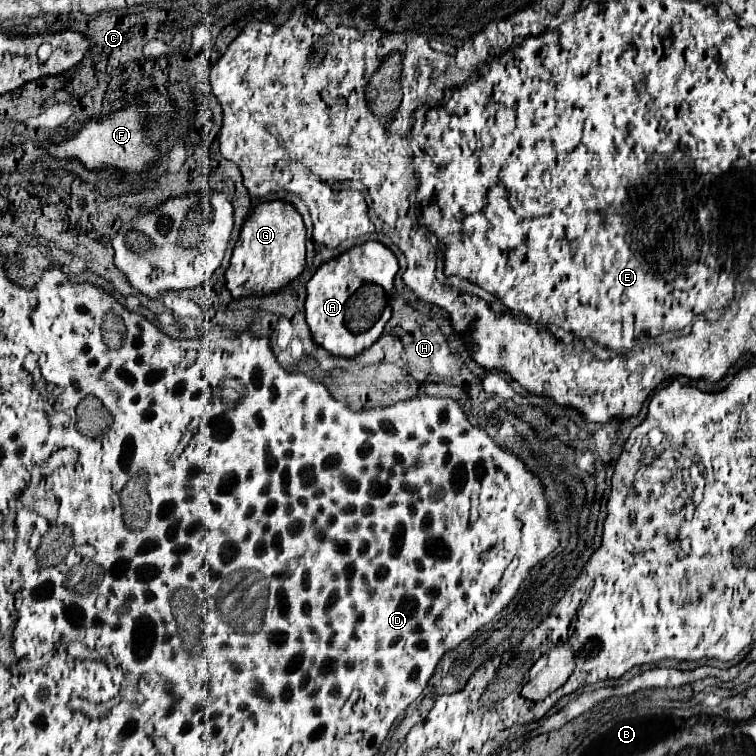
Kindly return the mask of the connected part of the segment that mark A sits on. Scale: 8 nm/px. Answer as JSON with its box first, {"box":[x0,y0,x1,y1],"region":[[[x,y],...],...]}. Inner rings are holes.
{"box":[305,243,399,357],"region":[[[365,243],[361,247],[353,247],[341,257],[323,263],[307,283],[307,301],[305,301],[307,323],[315,343],[325,347],[331,355],[339,357],[353,357],[363,349],[371,347],[383,333],[385,323],[391,319],[391,299],[387,291],[393,291],[397,271],[399,271],[397,257],[385,245],[377,243],[375,245]]]}

